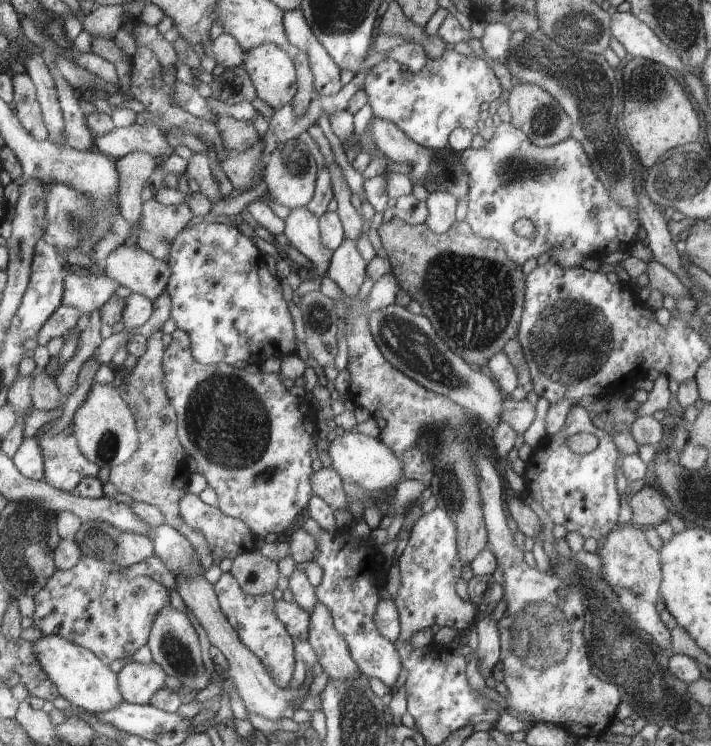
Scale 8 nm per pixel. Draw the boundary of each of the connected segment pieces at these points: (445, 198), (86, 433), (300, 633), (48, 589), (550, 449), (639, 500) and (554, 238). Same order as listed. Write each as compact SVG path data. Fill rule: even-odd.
M445 191L430 193L426 200L428 208L428 217L425 224L435 234L444 234L448 232L450 226L454 225L454 212L456 212L456 198Z
M94 384L86 401L76 410L73 424L81 450L100 468L112 470L122 466L140 449L140 430L134 411L111 384Z
M276 600L274 604L274 614L276 618L284 624L287 634L292 636L293 642L296 640L306 640L308 642L309 630L312 616L304 608L294 602Z
M85 555L81 557L81 562L78 562L77 566L69 570L57 569L44 588L33 597L36 605L33 627L41 634L58 634L68 642L93 651L106 664L112 663L112 660L125 659L124 656L136 652L148 642L148 636L152 633L153 623L158 614L171 602L168 590L158 582L145 576L128 579L124 571L126 568L118 564Z
M575 406L570 410L566 418L566 424L562 430L554 435L547 435L534 448L531 456L525 462L526 471L522 476L525 482L525 492L542 506L548 513L554 525L564 526L569 532L577 532L584 539L594 538L600 544L601 540L608 538L618 524L618 512L620 512L620 496L616 490L616 468L618 468L618 448L612 442L608 431L601 430L590 419L589 412L585 408ZM577 433L588 433L599 439L596 450L587 454L574 453L568 446L566 440Z
M644 487L640 492L635 493L628 502L632 510L632 517L629 523L643 528L657 527L667 522L670 512L664 505L664 496L655 488Z
M502 122L494 128L494 136L485 148L471 149L461 155L466 174L470 174L470 200L465 221L482 238L500 242L508 252L508 258L522 267L530 258L550 252L550 263L565 268L578 268L588 258L606 258L614 252L630 252L636 243L633 240L640 230L640 220L632 216L616 198L610 198L598 174L594 171L589 154L576 138L566 138L555 146L535 146L528 136L514 128L511 123ZM520 218L528 218L534 223L531 238L518 236L514 224Z

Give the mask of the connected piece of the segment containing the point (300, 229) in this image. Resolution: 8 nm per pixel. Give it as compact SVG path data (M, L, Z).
M307 206L290 208L284 233L290 244L309 261L316 276L325 277L333 252L324 248L319 232L319 217Z

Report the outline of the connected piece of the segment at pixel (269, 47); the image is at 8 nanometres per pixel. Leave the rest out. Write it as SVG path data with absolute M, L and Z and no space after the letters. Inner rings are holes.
M262 42L246 54L243 63L256 97L264 100L274 111L292 103L296 94L296 68L284 47L277 43Z

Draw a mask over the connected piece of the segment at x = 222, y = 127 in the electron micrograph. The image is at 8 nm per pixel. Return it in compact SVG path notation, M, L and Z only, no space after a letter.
M220 116L215 126L221 131L222 142L226 142L226 150L245 152L254 144L258 144L261 139L254 124L250 121Z

